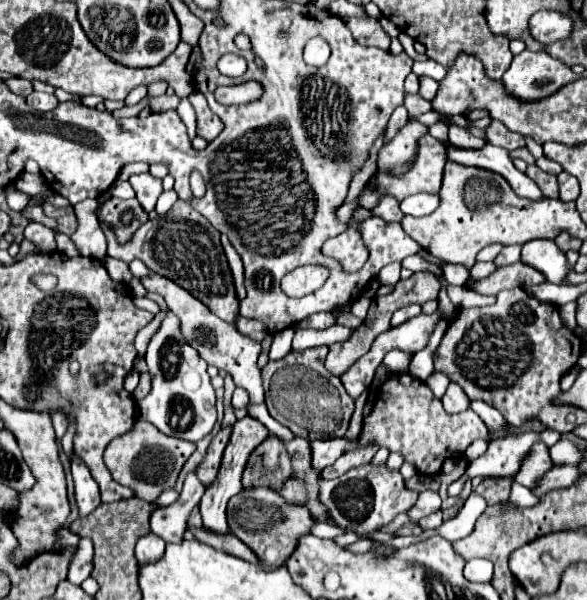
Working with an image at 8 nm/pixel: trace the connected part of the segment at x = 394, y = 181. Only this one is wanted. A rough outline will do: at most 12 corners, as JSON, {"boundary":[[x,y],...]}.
{"boundary":[[426,134],[414,166],[400,178],[378,174],[382,192],[404,200],[438,192],[448,152]]}

